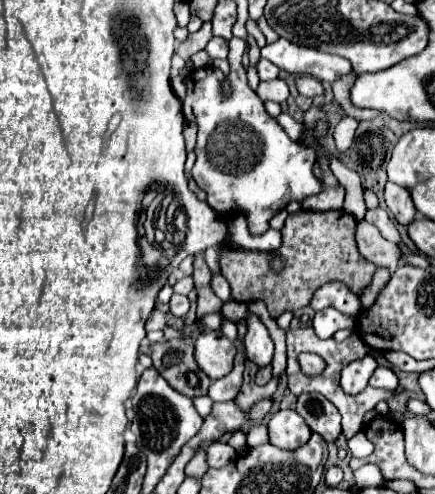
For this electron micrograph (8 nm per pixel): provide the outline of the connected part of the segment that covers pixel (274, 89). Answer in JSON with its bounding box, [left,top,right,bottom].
[256,79,290,103]

